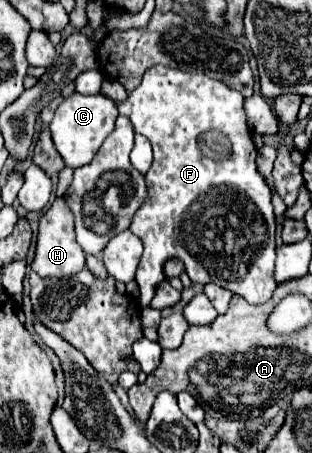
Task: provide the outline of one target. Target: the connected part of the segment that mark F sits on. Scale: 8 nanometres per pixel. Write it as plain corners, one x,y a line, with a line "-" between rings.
155,65
151,67
145,75
143,75
139,87
133,91
133,93
127,93
127,99
125,101
117,101
115,103
119,113
129,117
131,123
133,123
133,129
135,133
141,133
145,135
151,145
153,145
153,165
151,169
147,171
145,179
147,179
147,187
149,187
149,195
145,199
145,203
141,205
141,209
135,213
133,217
133,223
131,223
131,231
143,241
143,255
141,255
141,261
139,261
139,267
137,267
137,275
135,275
135,281
141,289
141,295
139,295
139,303
141,307
147,307
155,295
155,289
157,285
163,281
163,265
167,259
179,259
183,261
185,265
185,271
189,275
189,279
193,283
201,283
201,285
207,285
207,283
215,283
235,295
241,295
247,303
251,305
259,305
259,303
265,303
273,297
273,291
277,287
277,281
273,277
273,269
275,269
276,258
276,216
273,215
273,205
271,205
271,189
267,183
263,183
263,177
259,175
257,171
257,149
253,145
253,139
251,139
251,131
247,127
247,121
245,121
245,113
243,113
243,95
231,87
227,87
223,81
217,81
217,79
211,79
207,77
205,73
187,73
187,71
181,71
181,69
171,69
171,67
163,67
163,65

